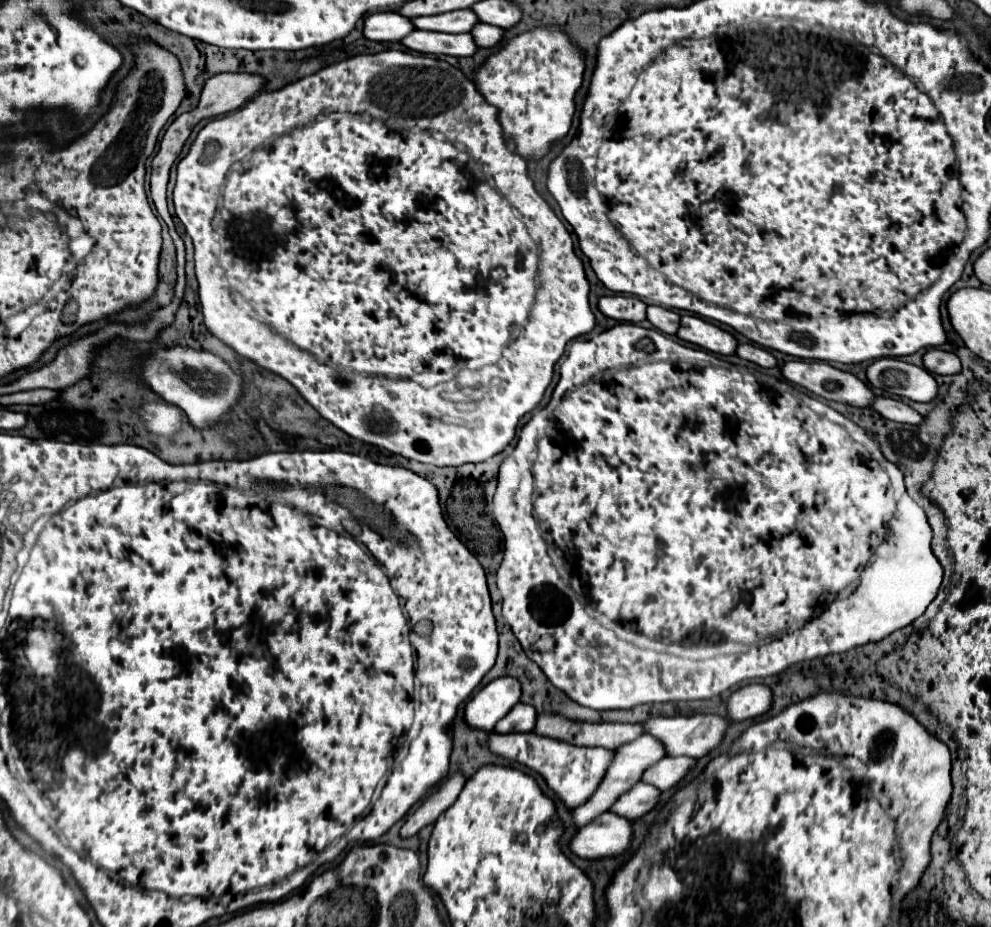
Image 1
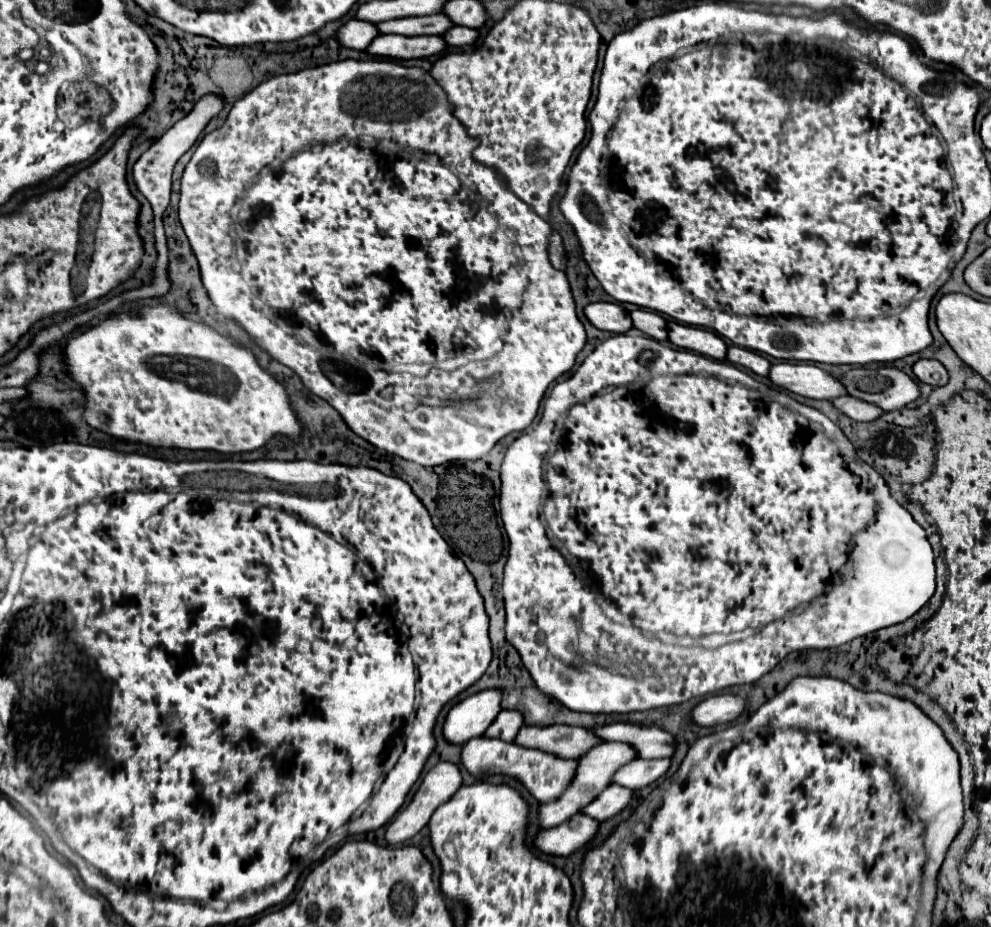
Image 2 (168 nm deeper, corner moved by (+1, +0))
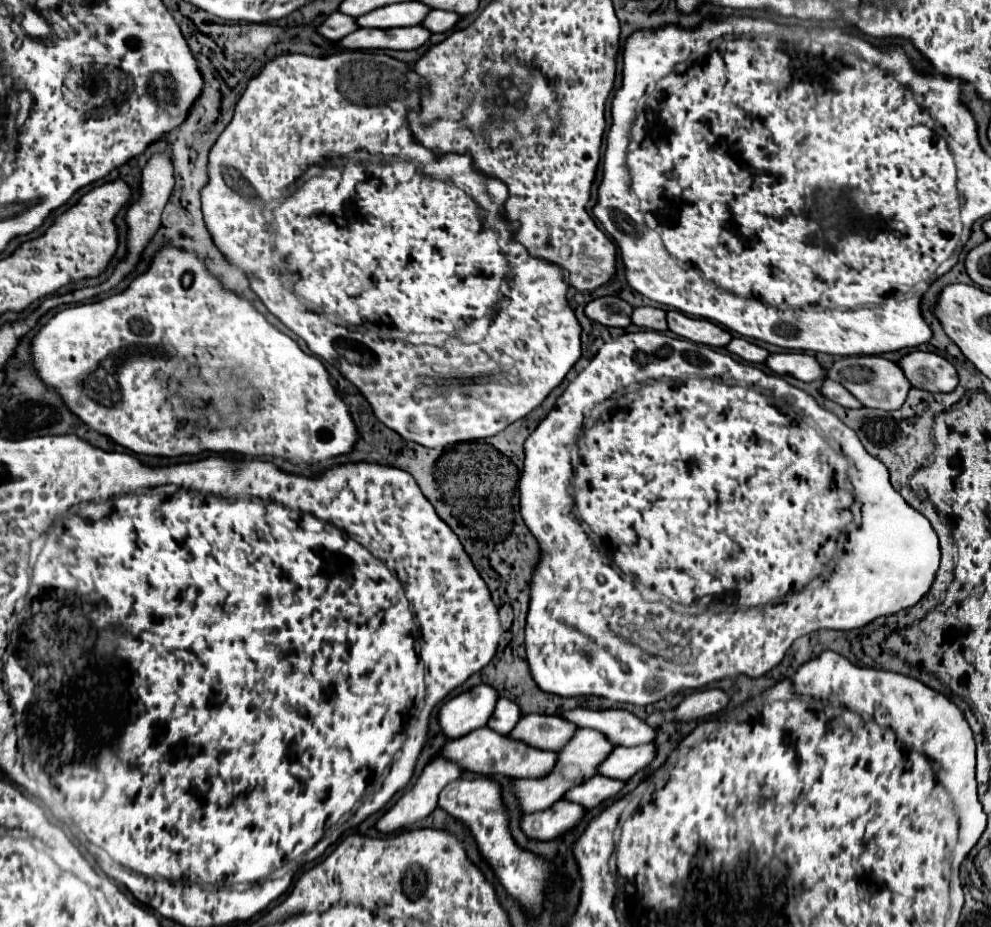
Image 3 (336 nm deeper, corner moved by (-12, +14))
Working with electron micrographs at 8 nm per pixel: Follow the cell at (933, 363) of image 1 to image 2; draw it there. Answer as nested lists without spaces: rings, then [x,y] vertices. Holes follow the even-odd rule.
[[[918,360],[912,366],[912,372],[914,372],[918,382],[930,384],[932,388],[948,384],[948,372],[938,360]]]

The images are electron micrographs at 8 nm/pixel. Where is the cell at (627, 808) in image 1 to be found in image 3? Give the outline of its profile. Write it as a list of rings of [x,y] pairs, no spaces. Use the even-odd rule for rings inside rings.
[[[593,776],[589,778],[587,782],[571,788],[567,794],[565,794],[565,800],[571,800],[571,802],[577,802],[585,808],[595,808],[599,804],[603,804],[607,798],[613,798],[617,796],[621,790],[623,790],[625,782],[623,780],[617,780],[617,778],[603,778],[603,776]]]

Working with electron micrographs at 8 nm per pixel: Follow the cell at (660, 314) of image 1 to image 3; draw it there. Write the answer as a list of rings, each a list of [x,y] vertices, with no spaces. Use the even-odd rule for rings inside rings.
[[[641,306],[633,310],[633,324],[637,326],[645,326],[657,332],[665,332],[667,330],[667,312],[661,308],[653,308],[653,306]]]

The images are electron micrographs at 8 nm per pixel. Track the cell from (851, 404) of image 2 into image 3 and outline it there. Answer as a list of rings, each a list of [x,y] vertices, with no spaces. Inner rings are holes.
[[[825,380],[821,392],[823,392],[829,400],[833,400],[833,402],[845,406],[845,408],[861,408],[861,402],[859,402],[857,398],[853,398],[853,394],[851,394],[849,390],[845,390],[845,386],[841,386],[839,382]]]

